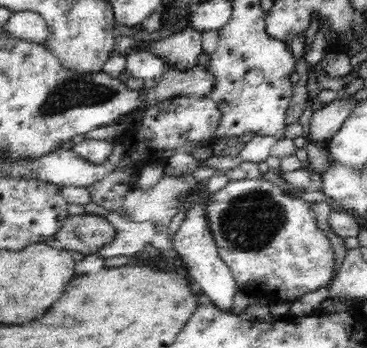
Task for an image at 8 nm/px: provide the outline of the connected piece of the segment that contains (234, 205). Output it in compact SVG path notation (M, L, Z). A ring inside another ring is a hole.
M267 179L231 180L207 200L205 217L212 236L215 237L219 257L232 271L237 286L246 288L253 296L261 296L272 301L289 302L300 300L304 294L331 284L334 273L334 250L328 236L316 225L310 203L292 195Z

